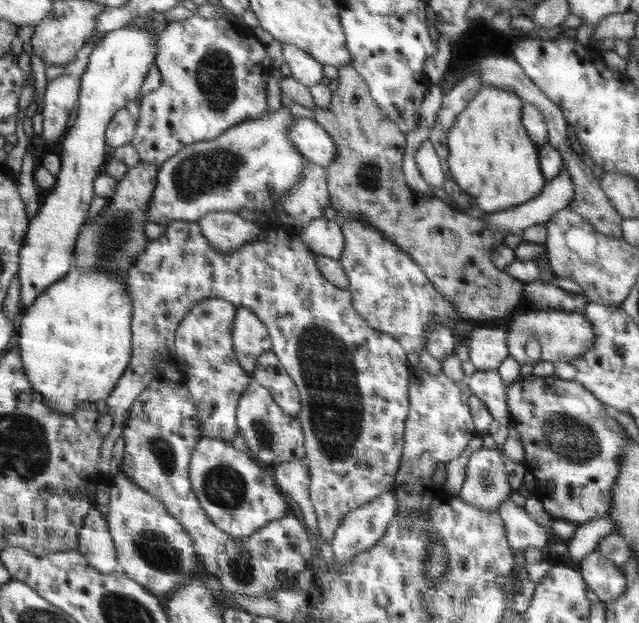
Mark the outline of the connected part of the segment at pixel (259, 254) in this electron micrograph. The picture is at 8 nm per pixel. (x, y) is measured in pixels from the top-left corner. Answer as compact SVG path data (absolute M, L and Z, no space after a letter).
M176 220L170 222L167 228L162 232L160 237L150 240L147 249L135 260L135 264L127 271L128 283L127 291L130 292L132 299L136 299L136 323L131 323L131 327L136 327L136 355L132 355L132 371L128 371L128 375L124 375L124 379L119 379L120 387L116 387L111 392L111 395L105 400L108 404L108 413L112 417L112 430L108 433L103 441L103 461L99 463L99 470L103 473L106 480L109 480L109 463L112 459L112 447L116 439L122 437L123 431L127 427L127 422L130 419L130 408L135 404L135 400L147 390L147 387L155 381L156 377L161 377L169 365L177 366L177 357L175 353L175 331L178 325L187 317L192 309L205 299L212 299L221 297L228 299L230 303L236 306L246 306L252 309L254 313L266 325L270 339L271 351L274 352L276 358L280 360L281 366L288 373L288 376L293 379L298 394L300 394L299 412L295 415L296 419L302 425L302 432L304 433L304 449L306 455L307 468L309 469L309 491L310 501L316 513L318 522L318 531L320 537L326 542L331 542L335 531L344 519L344 516L357 507L364 506L376 500L380 495L388 494L395 486L395 477L401 462L403 447L404 447L404 429L405 421L408 417L409 410L409 396L408 385L412 382L411 373L409 372L410 364L407 360L404 348L398 343L398 340L390 334L383 331L376 330L370 327L364 318L360 317L351 304L351 293L347 289L342 289L333 286L319 271L315 264L315 254L302 240L301 233L292 231L277 230L275 233L268 231L268 233L261 233L258 239L253 239L250 243L245 243L237 247L236 251L222 251L214 248L210 240L203 235L202 228L196 221Z

